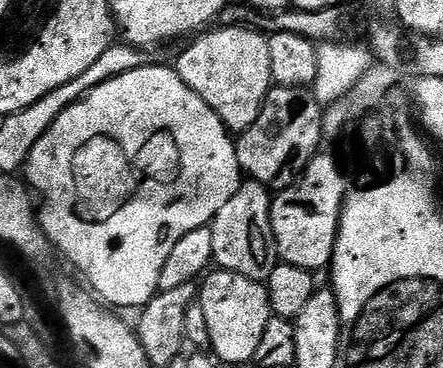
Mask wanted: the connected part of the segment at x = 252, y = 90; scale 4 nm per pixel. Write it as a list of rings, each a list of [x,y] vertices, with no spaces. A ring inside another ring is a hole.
[[[216,26],[213,32],[210,31],[197,35],[193,39],[197,40],[174,61],[174,67],[182,82],[186,82],[190,90],[199,94],[216,111],[229,133],[239,134],[245,132],[258,118],[264,100],[268,97],[268,89],[274,84],[270,70],[268,36],[265,33],[255,32],[252,26]]]

